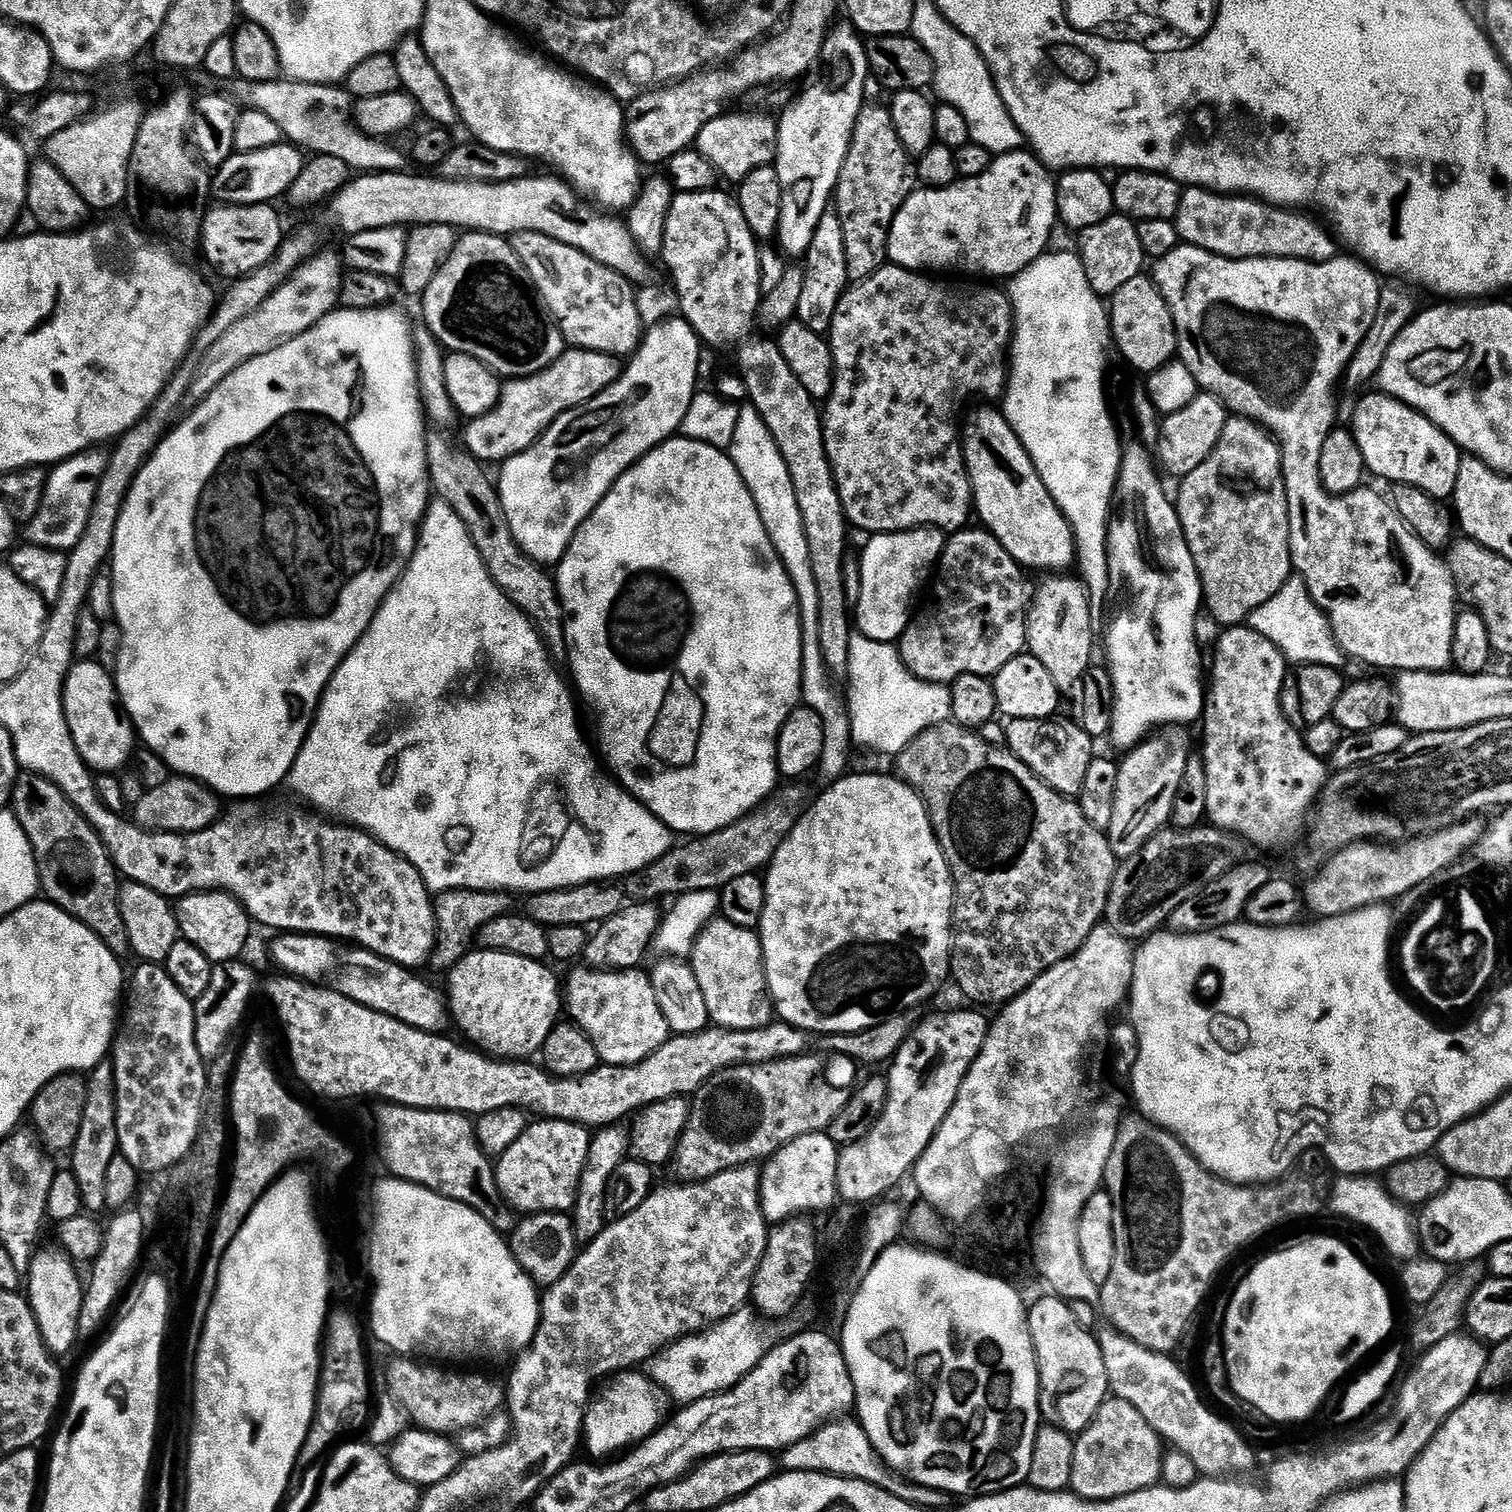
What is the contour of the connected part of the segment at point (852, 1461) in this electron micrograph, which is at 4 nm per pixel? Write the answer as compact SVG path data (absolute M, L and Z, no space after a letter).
M842 1418L825 1424L814 1435L793 1445L795 1471L820 1472L831 1476L850 1477L852 1480L868 1481L872 1485L891 1478L891 1471L885 1467L883 1460L869 1440L859 1421Z

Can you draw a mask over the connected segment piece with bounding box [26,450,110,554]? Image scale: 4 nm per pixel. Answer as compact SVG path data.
M89 450L81 452L79 456L72 456L69 460L55 465L48 472L48 482L44 487L44 497L40 503L40 512L34 514L32 520L27 521L29 545L40 550L69 553L74 546L78 546L78 538L86 534L86 522L90 522L90 510L94 510L94 498L98 494L98 486L102 482L102 474L106 474L109 453L104 450Z

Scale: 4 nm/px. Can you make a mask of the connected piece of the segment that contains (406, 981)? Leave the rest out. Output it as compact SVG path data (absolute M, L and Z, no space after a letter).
M280 934L272 944L272 960L281 973L305 982L323 982L346 998L375 1012L398 1018L418 1030L439 1033L450 1024L446 996L432 984L427 984L411 968L384 960L374 952L356 946L341 946L327 936Z

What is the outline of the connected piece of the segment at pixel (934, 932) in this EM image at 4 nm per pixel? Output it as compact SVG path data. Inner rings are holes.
M845 774L839 780L829 783L828 789L821 794L820 797L811 801L810 807L805 811L804 815L790 830L790 834L782 842L782 846L778 846L778 850L774 854L774 858L769 862L766 869L766 875L763 877L764 889L766 890L766 906L762 910L762 918L758 935L760 937L760 945L764 951L764 976L768 980L768 991L770 999L774 1005L774 1012L783 1023L793 1024L795 1028L799 1028L805 1034L813 1034L812 1032L820 1032L819 1034L843 1034L845 1032L861 1032L867 1028L878 1026L886 1018L890 1018L899 1012L905 1012L907 1008L920 1008L923 1000L928 1000L940 987L944 984L944 979L949 979L952 970L952 945L954 943L954 905L956 902L956 890L952 882L952 868L948 864L944 851L940 849L940 843L936 837L936 832L932 829L932 823L928 817L928 808L924 804L924 799L903 780L892 776L852 776L853 774Z

